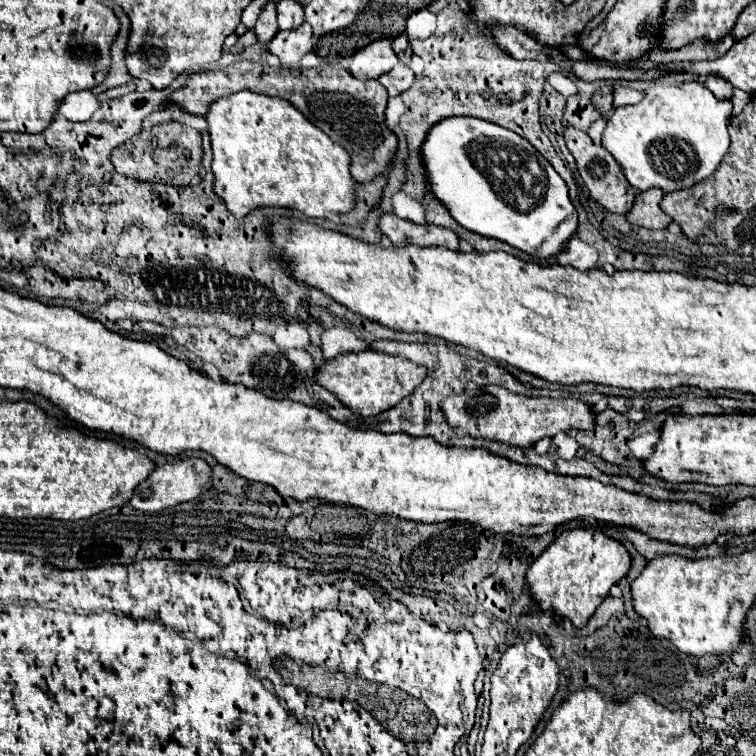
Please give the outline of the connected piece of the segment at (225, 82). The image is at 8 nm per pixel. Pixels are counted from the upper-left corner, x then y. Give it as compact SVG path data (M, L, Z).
M241 61L222 67L216 70L202 70L193 73L187 78L187 86L183 86L181 90L177 90L175 94L171 94L171 104L177 104L179 108L187 110L187 113L193 115L205 115L207 110L207 102L213 102L225 95L231 95L241 90L253 90L265 96L279 96L285 98L287 102L291 102L295 108L299 108L299 112L317 128L323 128L323 132L337 144L341 144L345 148L345 152L351 156L351 176L357 182L367 182L377 174L383 174L395 154L397 148L397 138L391 130L387 130L385 126L385 106L387 106L387 90L383 90L383 86L379 84L379 80L359 80L355 78L349 70L333 70L331 74L313 74L313 76L305 76L299 74L299 70L289 70L289 68L271 68L267 64L258 62Z

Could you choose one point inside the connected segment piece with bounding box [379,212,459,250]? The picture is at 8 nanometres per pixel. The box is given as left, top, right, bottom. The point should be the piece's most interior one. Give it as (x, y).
(399, 231)

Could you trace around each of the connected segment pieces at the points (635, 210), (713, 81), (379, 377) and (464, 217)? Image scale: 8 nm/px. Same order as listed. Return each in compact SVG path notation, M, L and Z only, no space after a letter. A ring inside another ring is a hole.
M649 188L647 192L639 192L633 202L633 208L625 214L627 220L633 226L643 226L649 230L667 228L671 218L665 212L661 212L661 208L659 208L663 194L665 192L661 188Z
M707 76L705 78L705 82L703 82L713 94L717 94L719 98L731 98L731 94L733 94L733 84L731 82L727 82L725 78L721 78L721 76Z
M377 350L349 352L333 360L327 360L315 374L319 384L333 392L347 408L359 416L377 416L393 406L397 406L405 396L409 396L427 376L427 368L417 366L403 356L391 356Z
M451 116L433 124L421 144L421 164L425 170L427 190L447 208L451 218L463 228L487 238L507 242L527 254L549 258L563 250L565 242L577 230L577 212L569 200L563 178L553 166L519 134L471 116Z

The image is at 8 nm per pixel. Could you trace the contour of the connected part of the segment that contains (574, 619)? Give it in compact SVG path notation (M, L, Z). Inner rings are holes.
M573 528L565 530L561 536L555 538L555 542L531 564L527 572L527 582L531 588L533 598L539 602L543 610L555 610L557 616L567 616L575 628L583 628L587 620L593 616L597 606L605 600L609 594L609 588L617 584L631 568L631 556L625 550L625 546L609 536L605 536L601 530L587 530L587 528Z

